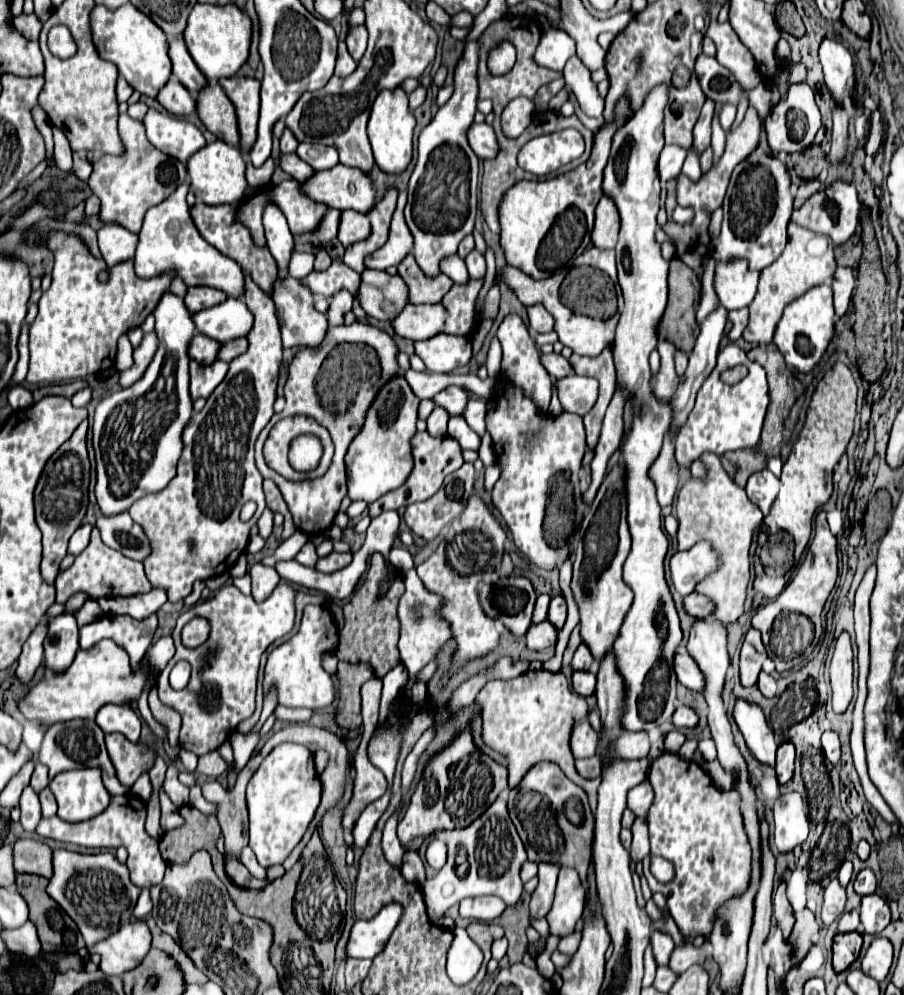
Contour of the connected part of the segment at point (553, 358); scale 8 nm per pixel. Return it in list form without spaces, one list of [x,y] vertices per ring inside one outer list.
[[[540,354],[540,362],[542,366],[546,368],[546,372],[552,376],[552,378],[558,378],[558,376],[568,376],[572,374],[570,372],[570,362],[562,356],[562,354]]]

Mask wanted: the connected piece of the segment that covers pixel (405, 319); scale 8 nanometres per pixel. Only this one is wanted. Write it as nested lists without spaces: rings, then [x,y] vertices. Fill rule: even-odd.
[[[406,304],[404,310],[390,322],[394,332],[402,338],[410,338],[410,340],[426,340],[438,332],[442,332],[442,324],[446,322],[446,310],[440,304],[422,304],[422,306],[414,306],[414,304]]]

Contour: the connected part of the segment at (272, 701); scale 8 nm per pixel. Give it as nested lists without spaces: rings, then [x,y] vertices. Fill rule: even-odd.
[[[272,687],[270,689],[270,692],[264,696],[263,709],[261,712],[261,716],[256,726],[254,726],[254,728],[251,730],[252,733],[259,732],[264,722],[273,713],[277,705],[278,705],[278,700],[277,700],[276,689]]]

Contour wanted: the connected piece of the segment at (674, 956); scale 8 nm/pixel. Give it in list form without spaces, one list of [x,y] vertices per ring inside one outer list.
[[[684,944],[684,946],[676,946],[674,952],[670,954],[668,968],[674,974],[682,974],[692,964],[702,964],[702,962],[704,962],[704,946],[702,948],[694,948],[694,944]]]

